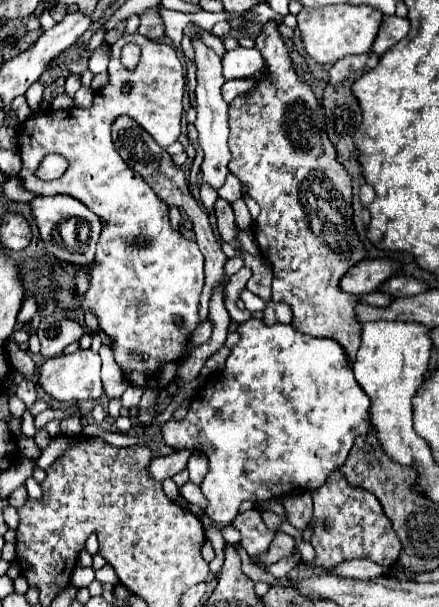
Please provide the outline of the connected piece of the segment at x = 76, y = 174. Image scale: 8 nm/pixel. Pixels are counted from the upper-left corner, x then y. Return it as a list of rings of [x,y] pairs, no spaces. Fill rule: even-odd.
[[[139,33],[125,35],[113,43],[113,55],[109,59],[109,83],[95,93],[95,101],[91,109],[71,109],[71,111],[59,111],[59,113],[45,113],[37,117],[29,117],[21,129],[17,129],[19,135],[19,153],[23,159],[23,169],[19,173],[23,185],[29,191],[35,191],[37,195],[57,195],[65,193],[81,203],[85,203],[97,217],[107,221],[107,227],[103,227],[99,243],[97,243],[97,253],[95,253],[95,267],[91,271],[91,283],[89,291],[83,297],[77,297],[75,293],[75,273],[77,267],[69,265],[65,269],[55,271],[55,285],[59,287],[57,291],[57,301],[65,309],[91,309],[97,319],[99,319],[99,329],[105,331],[113,339],[113,353],[115,361],[125,373],[125,379],[133,385],[139,387],[151,387],[151,389],[165,389],[177,371],[177,361],[185,355],[185,343],[191,331],[199,325],[199,297],[203,289],[203,255],[197,247],[195,241],[187,241],[183,235],[175,233],[169,225],[169,207],[153,193],[153,189],[135,175],[135,171],[129,171],[129,167],[123,163],[123,159],[117,155],[113,141],[111,141],[111,125],[113,119],[119,115],[129,115],[133,117],[147,133],[149,133],[159,146],[167,148],[167,145],[175,143],[181,133],[181,101],[185,93],[185,67],[183,59],[179,57],[175,47],[169,47],[167,43],[159,41],[149,41]],[[127,43],[135,43],[141,47],[141,59],[135,69],[125,69],[121,63],[121,49]],[[123,83],[131,83],[131,91],[127,95],[121,93]],[[47,155],[61,155],[69,161],[67,171],[55,179],[55,181],[43,181],[35,175],[37,167],[41,165],[43,157]],[[111,249],[121,261],[125,263],[111,263]],[[175,317],[181,317],[183,323],[177,325]],[[143,355],[149,355],[147,361],[143,361]]]

